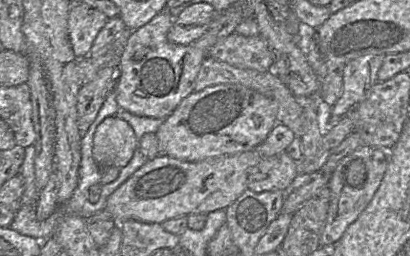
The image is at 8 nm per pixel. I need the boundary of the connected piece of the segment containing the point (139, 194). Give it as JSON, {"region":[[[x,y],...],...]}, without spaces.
{"region":[[[277,122],[261,144],[245,152],[197,162],[158,155],[147,160],[108,197],[105,210],[116,224],[125,220],[162,224],[176,217],[225,210],[247,189],[248,169],[263,159],[285,152],[295,137],[292,130]]]}

